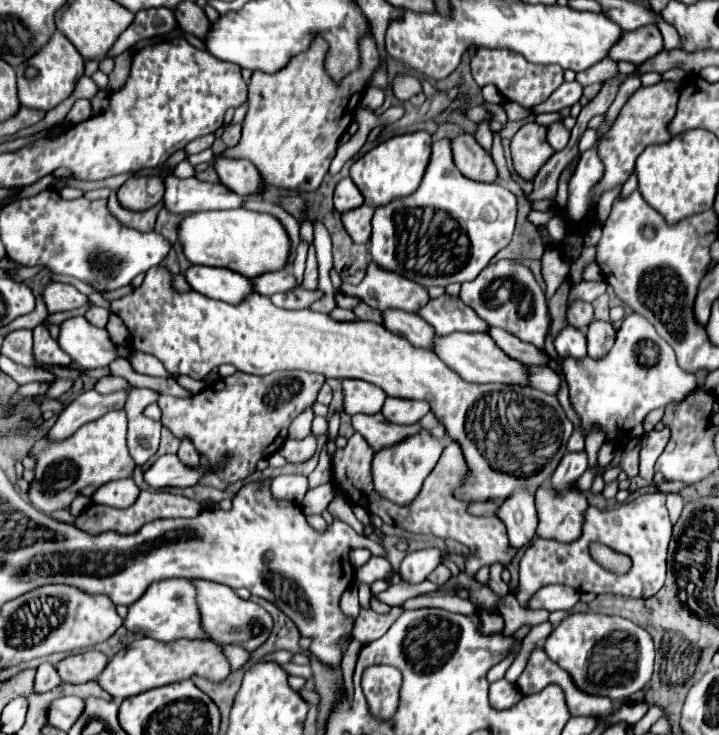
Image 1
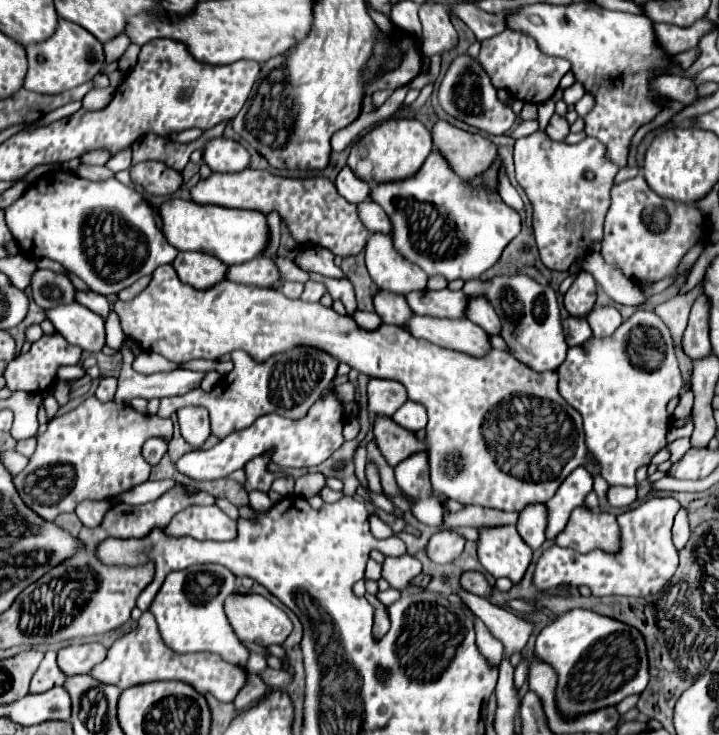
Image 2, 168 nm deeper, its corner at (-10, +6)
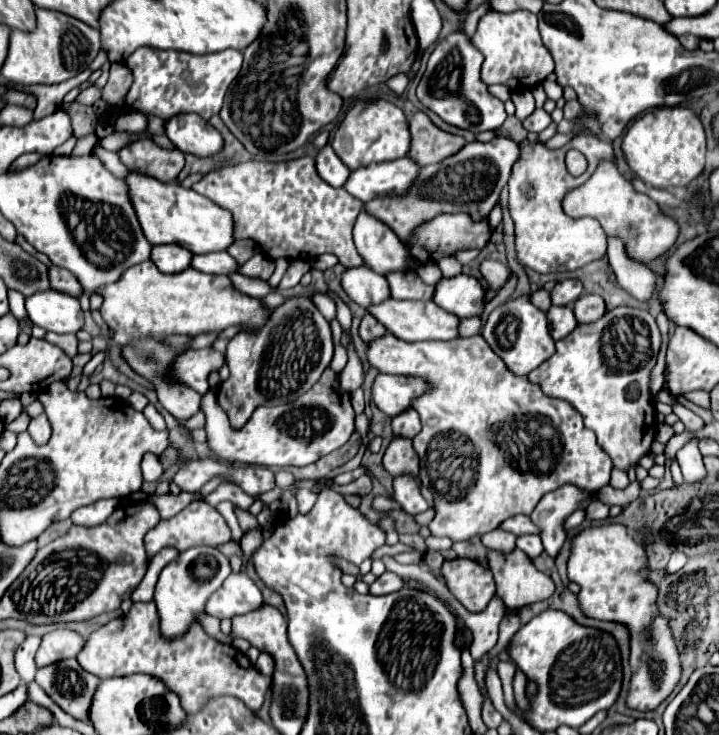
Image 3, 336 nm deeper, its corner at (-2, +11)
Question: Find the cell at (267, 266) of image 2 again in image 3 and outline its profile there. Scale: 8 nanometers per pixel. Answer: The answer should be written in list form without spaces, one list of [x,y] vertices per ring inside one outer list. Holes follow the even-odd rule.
[[[226,251],[208,253],[202,257],[192,257],[192,267],[202,273],[220,273],[220,275],[232,275],[232,273],[240,271],[238,261]]]

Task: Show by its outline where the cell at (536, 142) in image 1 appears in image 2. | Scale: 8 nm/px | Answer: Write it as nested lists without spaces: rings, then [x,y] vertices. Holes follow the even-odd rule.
[[[534,132],[526,138],[516,140],[514,164],[516,164],[516,180],[524,188],[532,204],[532,230],[536,236],[540,260],[550,270],[558,270],[558,272],[568,270],[578,258],[584,258],[588,254],[594,242],[602,242],[604,214],[610,206],[610,188],[620,168],[610,158],[606,158],[606,146],[593,137],[587,137],[577,144],[569,145],[546,138],[544,132]],[[586,170],[594,174],[592,180],[584,178]]]

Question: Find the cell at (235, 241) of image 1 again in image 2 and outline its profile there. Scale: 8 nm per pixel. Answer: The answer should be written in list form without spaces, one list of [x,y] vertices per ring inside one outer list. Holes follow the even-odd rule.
[[[174,198],[160,204],[158,214],[162,218],[162,234],[168,240],[168,244],[172,244],[176,250],[206,252],[222,260],[226,266],[256,258],[266,248],[268,242],[266,216],[256,210],[234,210]]]

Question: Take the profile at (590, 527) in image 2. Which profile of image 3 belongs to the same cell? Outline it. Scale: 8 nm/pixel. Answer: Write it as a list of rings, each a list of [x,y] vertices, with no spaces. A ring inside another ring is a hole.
[[[604,523],[604,525],[592,525],[580,529],[572,537],[570,547],[570,559],[568,559],[568,577],[570,581],[580,585],[580,605],[582,611],[590,617],[604,619],[604,621],[620,621],[628,625],[632,641],[630,641],[630,665],[632,665],[632,687],[628,693],[628,707],[638,711],[652,711],[656,709],[676,687],[680,679],[680,659],[678,651],[672,639],[672,631],[668,629],[668,621],[660,617],[656,607],[656,587],[646,581],[648,571],[648,559],[642,547],[638,547],[632,537],[628,535],[628,529],[622,523]]]

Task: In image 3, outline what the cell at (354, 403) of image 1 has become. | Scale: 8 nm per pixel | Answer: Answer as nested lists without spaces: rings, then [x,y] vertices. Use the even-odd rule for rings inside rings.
[[[378,375],[372,385],[372,401],[380,411],[394,417],[410,407],[410,401],[426,391],[426,383],[416,377]]]

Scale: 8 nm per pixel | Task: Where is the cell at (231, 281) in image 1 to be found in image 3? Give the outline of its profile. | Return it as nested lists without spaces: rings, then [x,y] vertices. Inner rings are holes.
[[[154,245],[152,247],[152,261],[162,273],[182,273],[182,269],[190,267],[194,255],[182,249],[180,245]]]

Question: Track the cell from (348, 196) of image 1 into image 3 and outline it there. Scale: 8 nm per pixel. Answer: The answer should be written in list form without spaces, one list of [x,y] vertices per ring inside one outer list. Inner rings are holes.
[[[330,145],[320,149],[320,153],[316,157],[316,169],[318,169],[320,177],[336,189],[344,187],[350,177],[350,169],[346,169],[346,165],[338,159],[338,155],[334,153],[334,149]]]

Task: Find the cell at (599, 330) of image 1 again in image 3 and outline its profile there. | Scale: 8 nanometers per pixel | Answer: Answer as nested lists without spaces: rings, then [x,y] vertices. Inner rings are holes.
[[[582,295],[574,303],[574,315],[578,323],[594,323],[606,313],[604,299],[598,295]]]

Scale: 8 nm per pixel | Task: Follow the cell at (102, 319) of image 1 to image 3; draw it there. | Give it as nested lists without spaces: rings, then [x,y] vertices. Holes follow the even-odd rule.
[[[54,265],[54,267],[48,269],[48,273],[50,273],[52,289],[56,289],[60,293],[66,293],[66,295],[72,295],[76,299],[82,295],[82,285],[78,283],[78,279],[70,271]]]

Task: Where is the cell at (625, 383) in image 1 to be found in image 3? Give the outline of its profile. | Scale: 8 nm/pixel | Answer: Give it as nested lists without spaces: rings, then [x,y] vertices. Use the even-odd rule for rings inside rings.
[[[616,307],[602,319],[590,325],[578,325],[568,337],[556,343],[556,353],[528,373],[528,379],[538,383],[550,397],[568,401],[584,419],[584,425],[596,433],[598,445],[608,453],[616,469],[628,471],[646,457],[656,439],[656,407],[650,393],[650,373],[656,365],[656,357],[662,345],[662,335],[656,319],[638,307]]]

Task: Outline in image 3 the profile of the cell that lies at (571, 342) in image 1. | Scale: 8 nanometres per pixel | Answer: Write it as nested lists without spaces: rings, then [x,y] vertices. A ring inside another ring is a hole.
[[[550,307],[546,315],[548,315],[548,323],[550,323],[550,333],[556,341],[570,335],[578,325],[578,321],[572,313],[572,307]]]

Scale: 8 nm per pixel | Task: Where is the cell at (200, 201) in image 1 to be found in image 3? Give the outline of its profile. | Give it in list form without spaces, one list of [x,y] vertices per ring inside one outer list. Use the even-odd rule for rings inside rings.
[[[300,157],[288,163],[268,163],[268,161],[248,161],[238,165],[224,165],[206,173],[192,189],[210,201],[218,203],[220,207],[228,209],[234,215],[236,223],[236,239],[254,239],[260,243],[264,253],[272,259],[286,257],[286,259],[314,259],[322,253],[332,253],[338,261],[346,267],[360,267],[362,257],[358,255],[354,241],[352,241],[352,227],[356,217],[360,215],[362,201],[350,197],[346,189],[334,189],[326,181],[320,179],[314,159]]]

